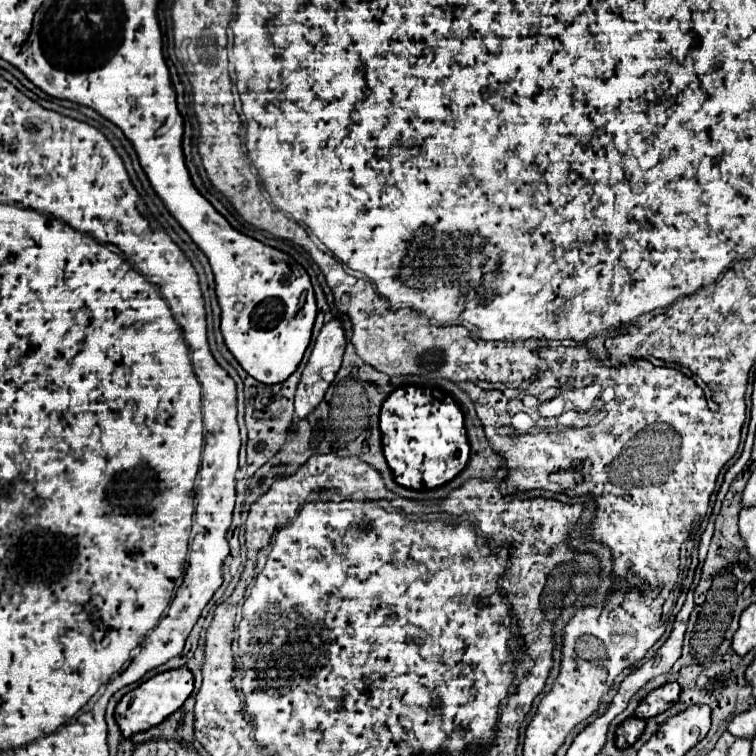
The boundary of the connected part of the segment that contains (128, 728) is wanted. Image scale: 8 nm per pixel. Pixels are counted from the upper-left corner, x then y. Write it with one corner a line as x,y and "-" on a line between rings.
178,668
178,670
156,674
150,680
142,682
138,688
124,694
116,706
116,722
124,738
130,738
132,734
138,734
138,732
146,732
152,726
158,726
164,718
168,718
186,702
186,698
192,694
192,688
194,688
192,672
188,668

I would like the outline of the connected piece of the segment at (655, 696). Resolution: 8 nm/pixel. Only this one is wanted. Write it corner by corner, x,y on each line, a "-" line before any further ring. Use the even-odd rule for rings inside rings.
670,682
670,684
664,684
660,688
656,688
654,692
650,692
642,702
640,706
636,708
636,716
638,718
652,718
652,716
658,716
662,714
666,708
670,708
672,704
676,704
680,700
680,686
676,682

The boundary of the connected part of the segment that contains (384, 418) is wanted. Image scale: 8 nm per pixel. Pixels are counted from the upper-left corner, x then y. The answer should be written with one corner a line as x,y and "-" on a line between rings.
412,384
396,388
382,404
380,430
388,466
392,468
396,482
406,488
430,490
450,482
464,470
470,456
462,408
448,394
440,398
434,396
432,388

